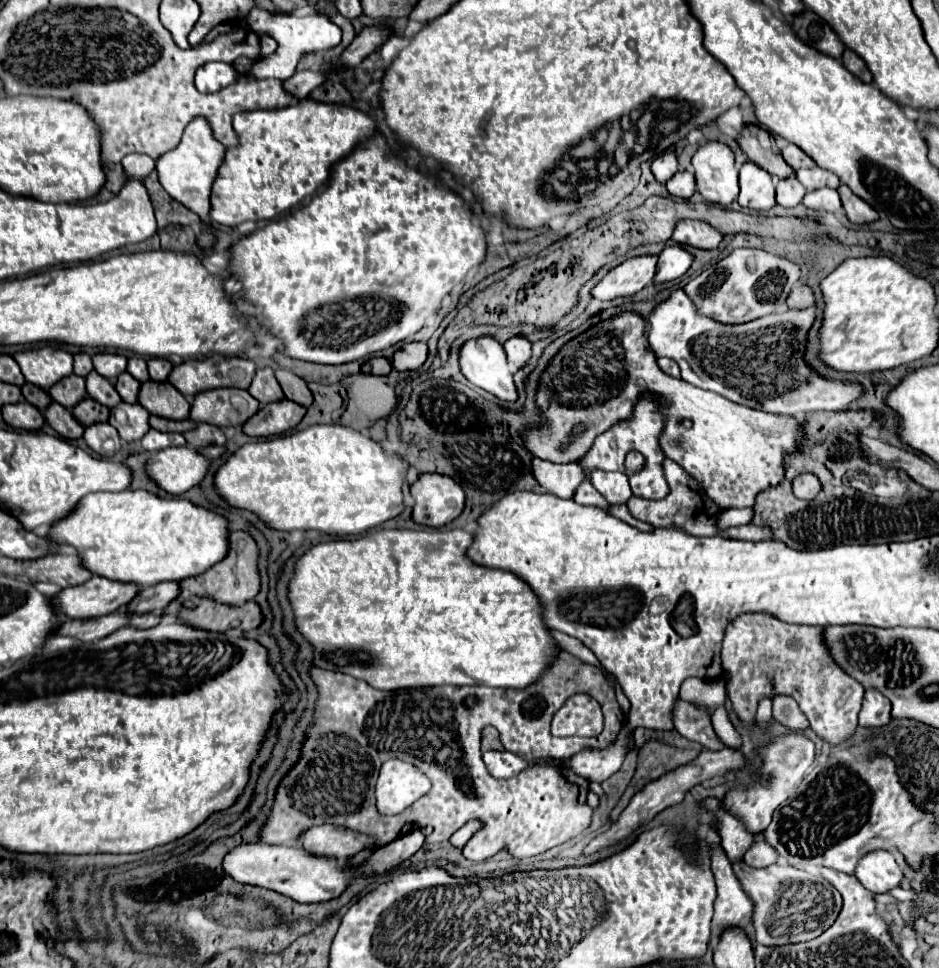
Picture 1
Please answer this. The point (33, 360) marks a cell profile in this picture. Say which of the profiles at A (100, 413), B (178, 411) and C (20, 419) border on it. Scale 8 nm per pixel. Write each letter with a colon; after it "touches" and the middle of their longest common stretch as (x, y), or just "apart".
A: apart
B: apart
C: apart

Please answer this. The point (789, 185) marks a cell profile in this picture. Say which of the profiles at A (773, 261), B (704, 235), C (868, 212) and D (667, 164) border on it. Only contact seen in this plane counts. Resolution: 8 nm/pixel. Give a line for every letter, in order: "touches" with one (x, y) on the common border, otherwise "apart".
A: apart
B: apart
C: apart
D: apart

